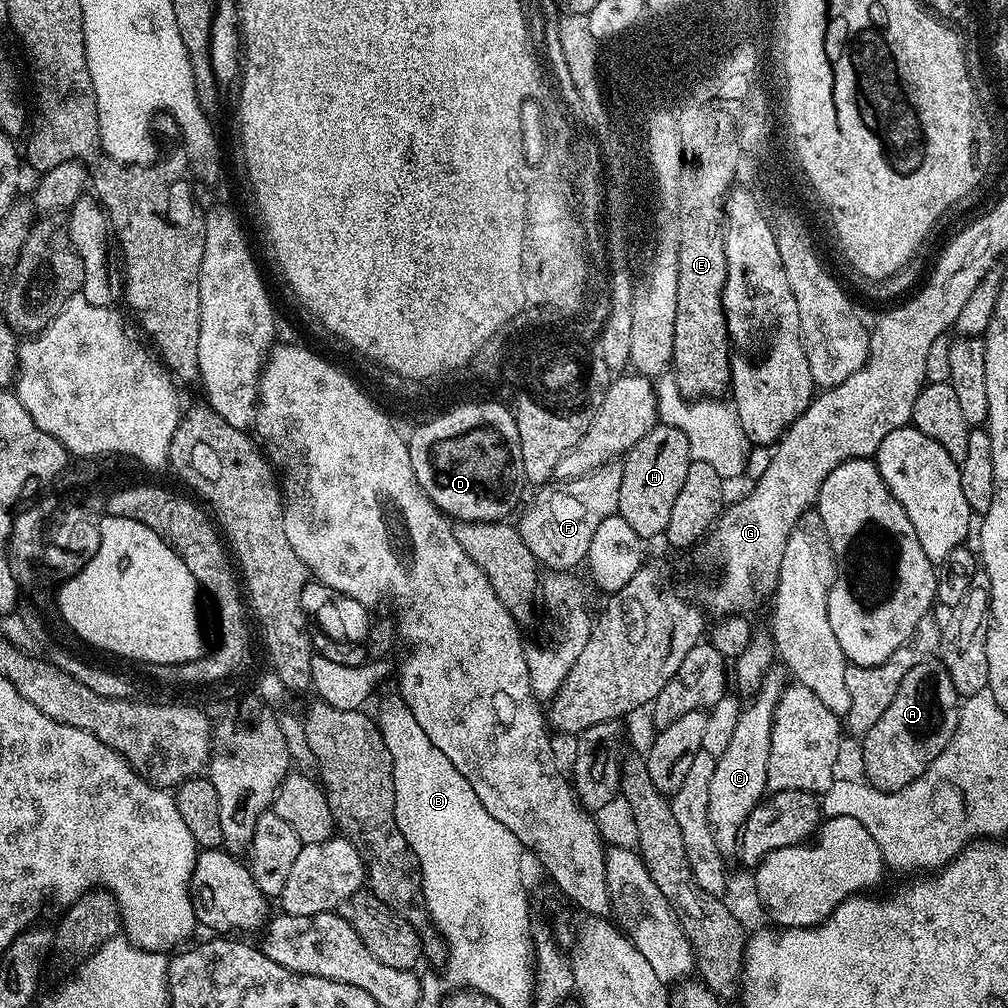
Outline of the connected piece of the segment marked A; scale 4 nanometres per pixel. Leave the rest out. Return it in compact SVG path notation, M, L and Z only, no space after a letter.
M943 659L918 662L918 666L902 678L902 686L898 686L898 694L894 694L890 706L886 706L886 714L882 714L862 738L863 775L867 783L881 792L897 792L918 779L930 762L946 750L956 729L961 703L962 698L954 690L954 682L950 682Z

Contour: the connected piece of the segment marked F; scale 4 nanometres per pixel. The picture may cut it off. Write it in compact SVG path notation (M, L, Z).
M609 462L585 476L579 476L578 479L549 482L537 491L539 493L535 496L532 506L526 506L521 511L523 514L520 520L518 519L517 528L539 565L549 571L573 571L578 564L581 565L585 561L596 527L604 518L619 511L618 499L623 473L623 467L619 463Z

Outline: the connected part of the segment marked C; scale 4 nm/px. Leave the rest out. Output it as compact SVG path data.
M773 666L765 672L758 694L741 707L738 727L730 737L730 746L716 757L714 778L710 778L710 806L708 821L721 852L735 853L740 842L740 832L746 818L756 809L757 803L766 796L768 767L770 766L770 738L772 715L778 706L778 698L786 687L786 672L783 667Z

